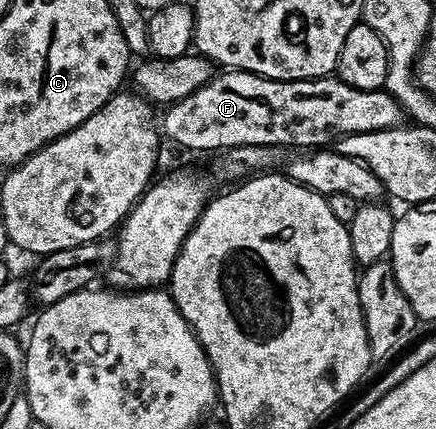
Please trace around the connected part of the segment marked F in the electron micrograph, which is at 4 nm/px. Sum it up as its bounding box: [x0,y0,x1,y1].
[159,70,403,151]

